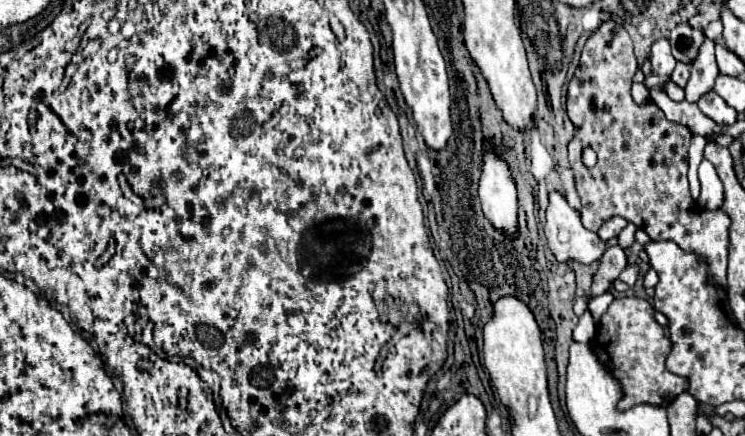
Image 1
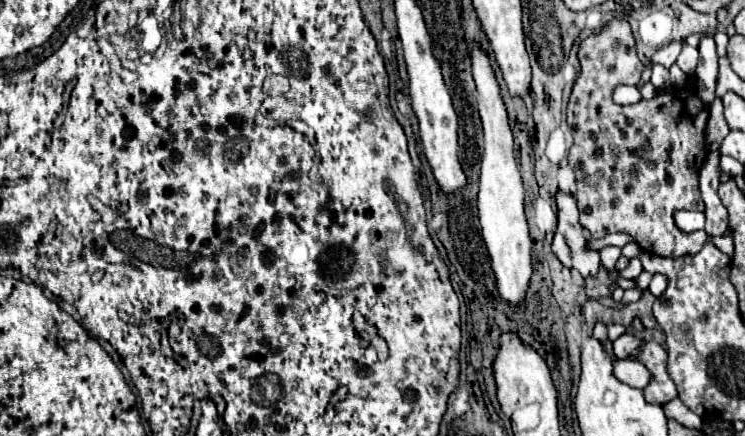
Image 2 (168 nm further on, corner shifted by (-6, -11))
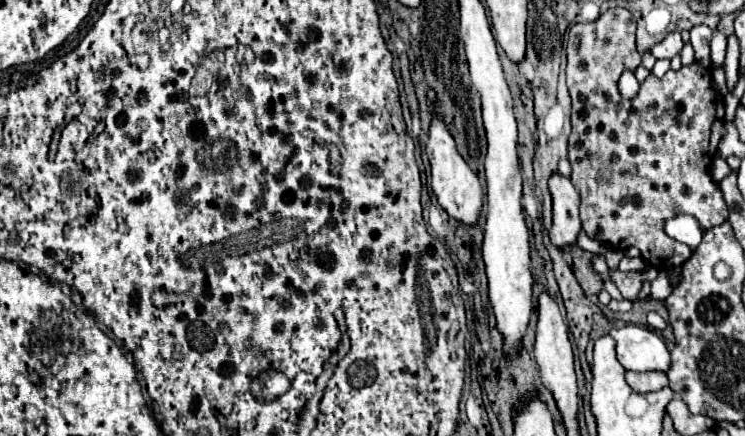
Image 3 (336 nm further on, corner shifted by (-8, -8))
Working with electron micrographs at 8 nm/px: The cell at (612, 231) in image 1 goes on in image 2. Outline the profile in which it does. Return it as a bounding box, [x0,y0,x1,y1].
[599,246,621,274]

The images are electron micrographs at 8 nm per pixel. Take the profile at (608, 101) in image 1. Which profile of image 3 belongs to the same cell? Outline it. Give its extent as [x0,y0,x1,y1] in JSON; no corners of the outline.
[567,9,729,271]

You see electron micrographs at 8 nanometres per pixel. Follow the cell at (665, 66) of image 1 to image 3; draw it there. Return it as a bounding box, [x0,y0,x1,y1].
[651,33,685,59]

